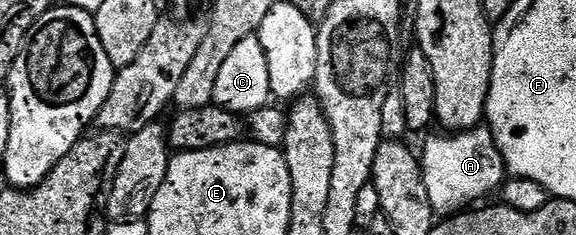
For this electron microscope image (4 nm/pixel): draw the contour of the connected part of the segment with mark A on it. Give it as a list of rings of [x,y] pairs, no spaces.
[[[479,127],[442,136],[446,137],[428,138],[422,153],[420,149],[422,178],[435,214],[457,215],[475,203],[485,202],[489,193],[497,194],[508,174],[489,128]]]

